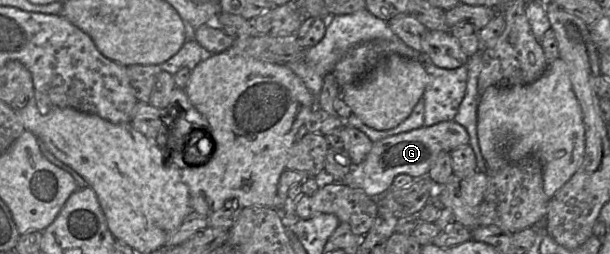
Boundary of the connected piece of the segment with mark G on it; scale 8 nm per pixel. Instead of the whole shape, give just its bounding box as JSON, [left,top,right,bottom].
[334,120,469,197]

